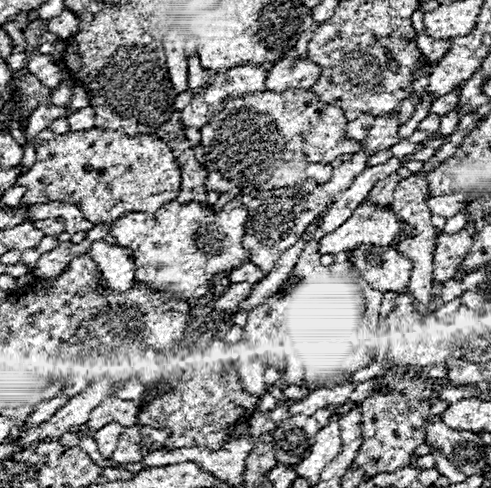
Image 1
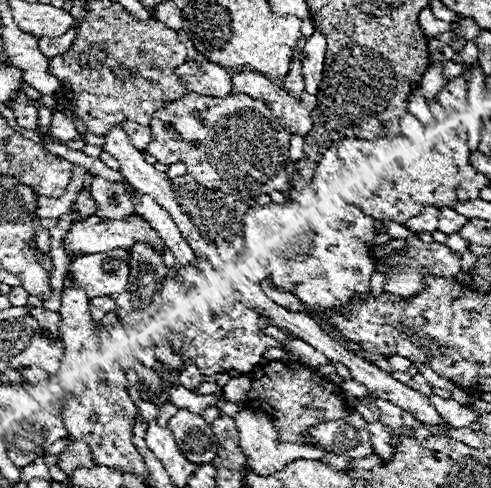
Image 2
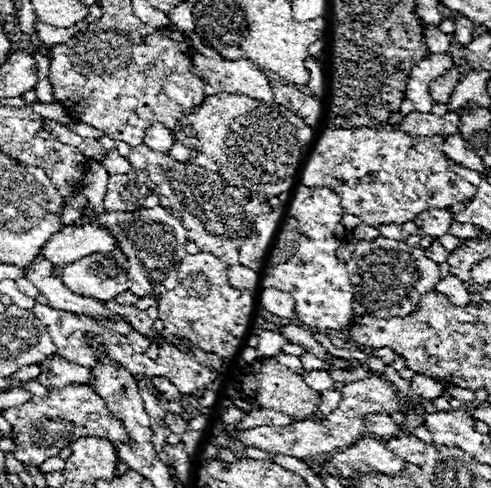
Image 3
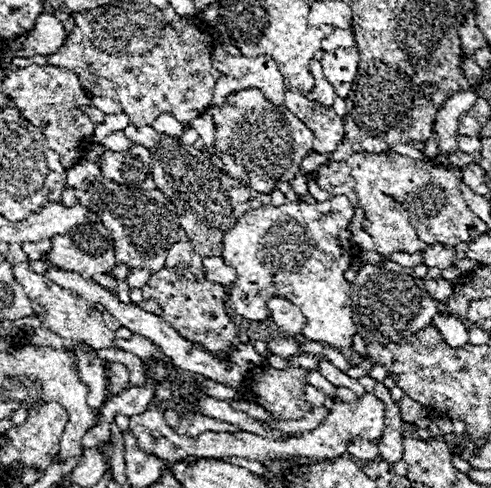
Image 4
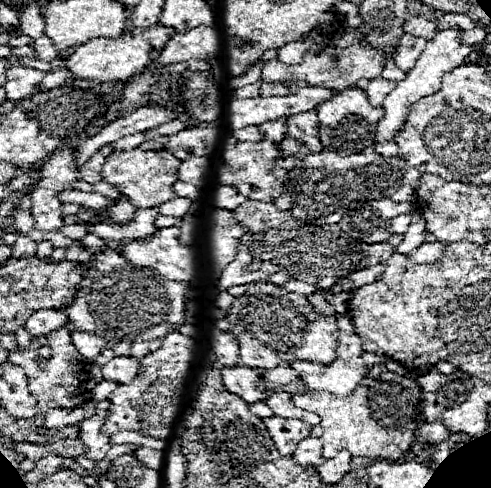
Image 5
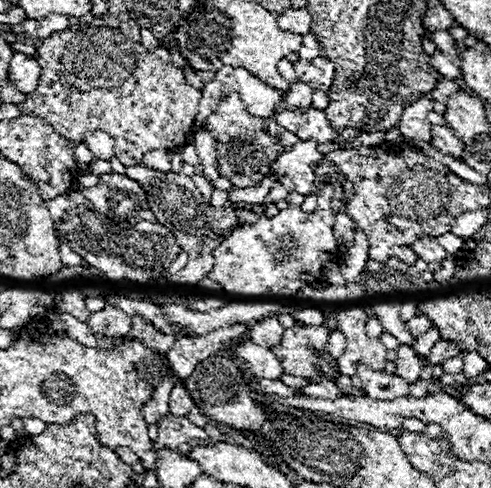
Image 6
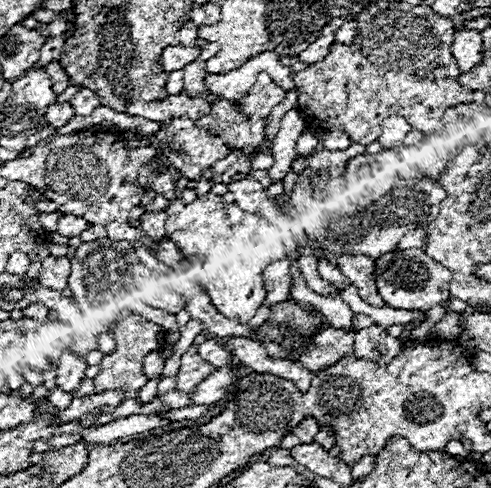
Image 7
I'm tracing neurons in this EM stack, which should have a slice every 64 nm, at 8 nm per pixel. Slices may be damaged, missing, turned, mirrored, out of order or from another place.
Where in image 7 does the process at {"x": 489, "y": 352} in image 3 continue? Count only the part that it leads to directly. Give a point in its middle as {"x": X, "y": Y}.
{"x": 17, "y": 345}

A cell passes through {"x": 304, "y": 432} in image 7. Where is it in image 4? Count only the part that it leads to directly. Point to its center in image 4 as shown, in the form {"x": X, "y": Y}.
{"x": 163, "y": 393}

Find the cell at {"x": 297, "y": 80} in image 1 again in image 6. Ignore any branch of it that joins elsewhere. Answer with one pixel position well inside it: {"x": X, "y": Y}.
{"x": 262, "y": 101}

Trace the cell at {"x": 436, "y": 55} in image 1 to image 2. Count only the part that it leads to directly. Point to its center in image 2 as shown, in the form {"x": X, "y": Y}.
{"x": 51, "y": 47}

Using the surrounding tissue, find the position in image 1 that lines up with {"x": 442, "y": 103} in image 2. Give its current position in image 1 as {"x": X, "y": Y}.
{"x": 50, "y": 98}

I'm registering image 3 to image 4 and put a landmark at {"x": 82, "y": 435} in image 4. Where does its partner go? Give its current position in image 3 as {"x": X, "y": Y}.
{"x": 132, "y": 462}

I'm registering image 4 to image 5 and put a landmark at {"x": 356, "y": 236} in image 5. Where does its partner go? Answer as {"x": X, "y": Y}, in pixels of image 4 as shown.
{"x": 151, "y": 162}

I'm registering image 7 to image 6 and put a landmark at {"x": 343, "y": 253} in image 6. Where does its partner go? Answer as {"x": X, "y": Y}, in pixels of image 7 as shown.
{"x": 153, "y": 235}

